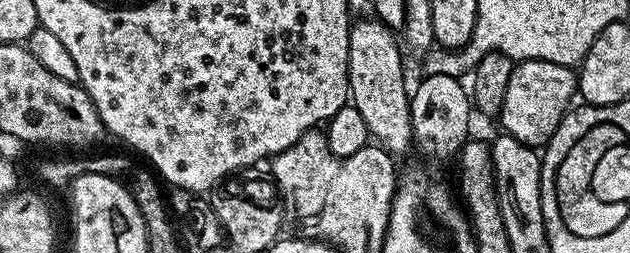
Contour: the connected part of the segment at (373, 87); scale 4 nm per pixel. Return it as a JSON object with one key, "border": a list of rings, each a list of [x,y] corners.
{"border":[[[357,19],[352,22],[349,26],[349,101],[355,108],[359,111],[359,115],[363,115],[363,123],[367,123],[367,127],[369,128],[369,136],[372,138],[376,144],[380,145],[382,149],[386,149],[387,152],[389,152],[390,155],[398,155],[397,153],[405,153],[408,151],[408,149],[411,149],[411,146],[413,145],[413,128],[411,127],[411,111],[409,110],[409,99],[411,96],[410,90],[407,88],[405,90],[405,69],[403,66],[401,66],[401,49],[402,46],[399,44],[397,46],[397,41],[395,38],[394,30],[390,29],[389,26],[385,25],[382,21],[376,20],[376,19],[370,19],[370,21],[365,21],[369,19]]]}

